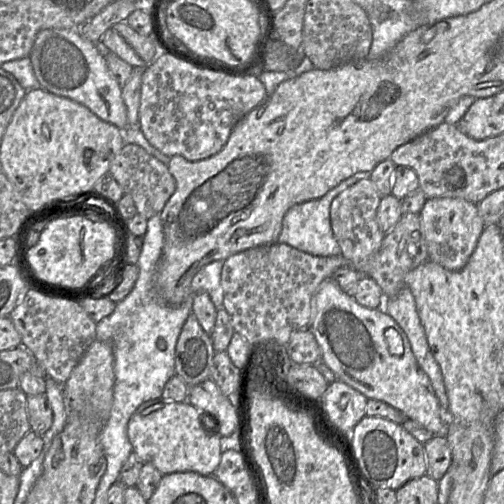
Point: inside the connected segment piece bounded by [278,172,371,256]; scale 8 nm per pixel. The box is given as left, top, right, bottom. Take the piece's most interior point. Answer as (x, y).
(306, 226)

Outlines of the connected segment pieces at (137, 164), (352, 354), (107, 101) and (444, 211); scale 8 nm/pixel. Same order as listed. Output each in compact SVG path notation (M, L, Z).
M125 144L122 147L111 161L108 174L118 182L125 194L131 195L138 214L146 219L160 215L176 190L176 181L168 166L136 144Z
M330 278L320 284L312 298L310 331L321 349L321 361L335 373L337 380L356 389L368 399L379 400L396 408L434 436L447 436L447 416L444 415L430 379L418 365L407 335L390 315L378 308L370 309L360 305Z
M80 29L41 30L35 38L29 58L41 88L86 106L100 119L115 125L121 130L129 127L127 108L122 97L122 87L111 74L105 57L98 52L95 43L86 39L80 33Z
M458 197L429 198L419 215L421 231L428 249L428 260L450 271L464 268L485 228L477 204Z

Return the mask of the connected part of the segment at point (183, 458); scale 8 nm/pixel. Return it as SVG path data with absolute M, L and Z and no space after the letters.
M163 397L143 403L133 413L128 422L128 439L133 447L133 452L139 460L151 463L162 475L181 472L196 472L202 476L213 476L221 459L221 436L208 434L203 429L202 414L198 408L188 401L175 402L164 400Z

